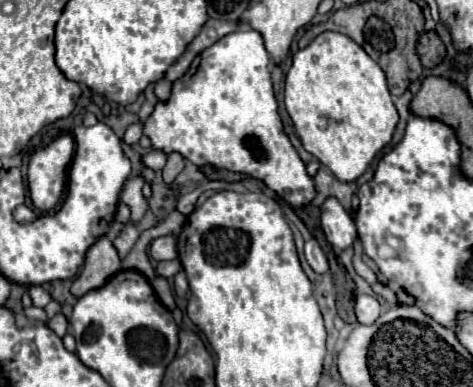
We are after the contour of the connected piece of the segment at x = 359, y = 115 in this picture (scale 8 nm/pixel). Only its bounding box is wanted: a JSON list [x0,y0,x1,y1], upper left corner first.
[283,32,399,182]

